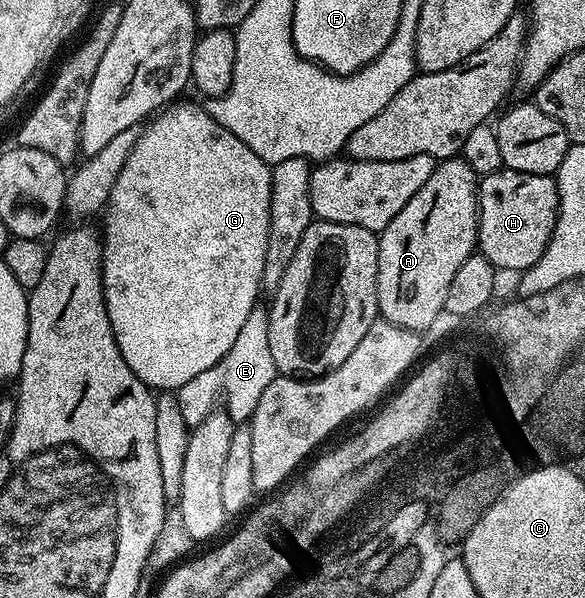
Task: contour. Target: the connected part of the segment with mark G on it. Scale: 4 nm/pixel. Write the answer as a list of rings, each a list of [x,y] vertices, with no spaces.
[[[181,101],[173,102],[167,109],[161,110],[159,114],[141,130],[134,149],[130,149],[130,157],[126,157],[126,165],[122,165],[122,173],[118,173],[118,181],[114,181],[114,189],[108,198],[108,205],[102,212],[102,220],[104,219],[102,242],[104,248],[102,249],[102,269],[100,272],[102,273],[102,285],[104,286],[106,313],[110,317],[112,332],[118,341],[118,349],[122,353],[126,365],[130,365],[130,369],[134,369],[134,373],[149,389],[155,389],[160,393],[175,392],[178,387],[185,385],[186,381],[193,380],[194,377],[197,377],[198,373],[203,373],[206,369],[210,369],[211,366],[214,366],[223,358],[227,351],[231,349],[231,346],[234,345],[235,337],[241,332],[242,325],[245,324],[246,317],[250,314],[250,309],[254,307],[262,295],[262,288],[260,286],[260,282],[262,281],[262,261],[266,261],[266,245],[268,244],[268,230],[270,229],[272,167],[264,163],[262,157],[258,157],[258,153],[254,153],[254,149],[246,149],[246,145],[242,145],[242,141],[238,141],[238,137],[234,137],[234,133],[230,133],[230,129],[222,129],[222,125],[218,125],[218,121],[214,121],[214,117],[210,117],[210,113],[201,106],[201,104],[199,107],[196,103],[180,102]]]

